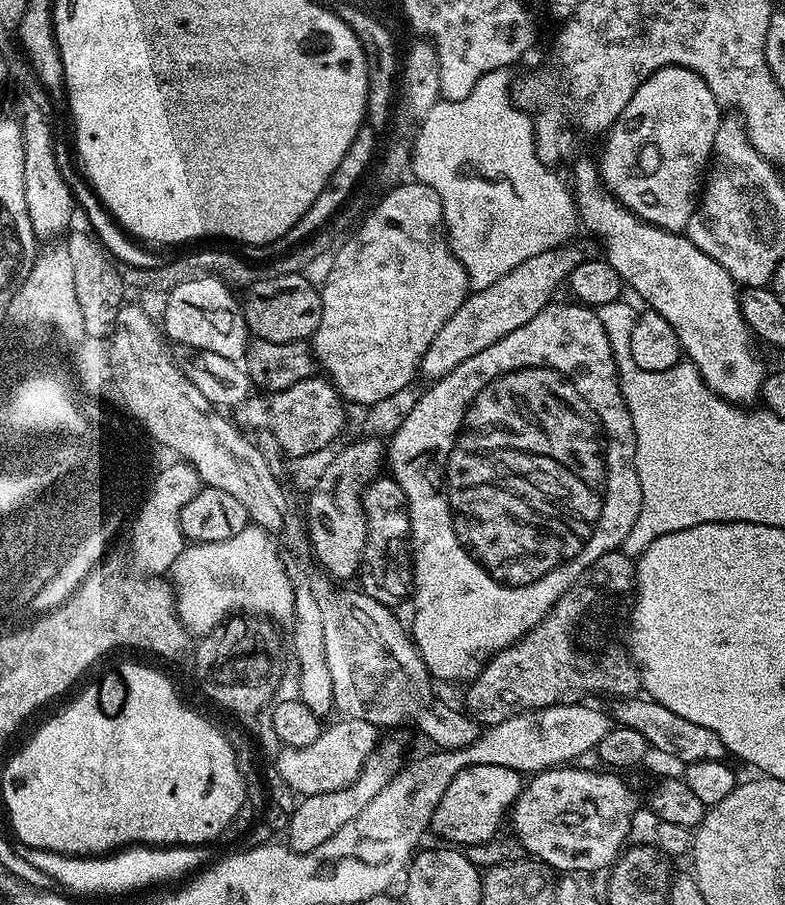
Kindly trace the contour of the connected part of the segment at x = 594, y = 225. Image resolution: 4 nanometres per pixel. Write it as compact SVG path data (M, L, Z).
M595 159L580 160L573 166L570 188L574 193L579 223L583 227L585 224L604 243L603 259L608 260L614 270L618 270L625 285L631 291L633 288L648 303L645 305L651 311L662 314L662 318L674 326L681 353L687 363L695 366L709 390L737 406L755 405L752 403L760 400L766 367L760 361L759 354L752 349L754 337L740 312L740 292L736 281L730 278L726 270L722 270L722 266L718 266L718 262L714 262L714 258L710 258L710 254L702 254L702 250L698 250L698 246L694 246L687 235L667 232L665 228L647 224L626 206L619 204L600 179L600 169Z

